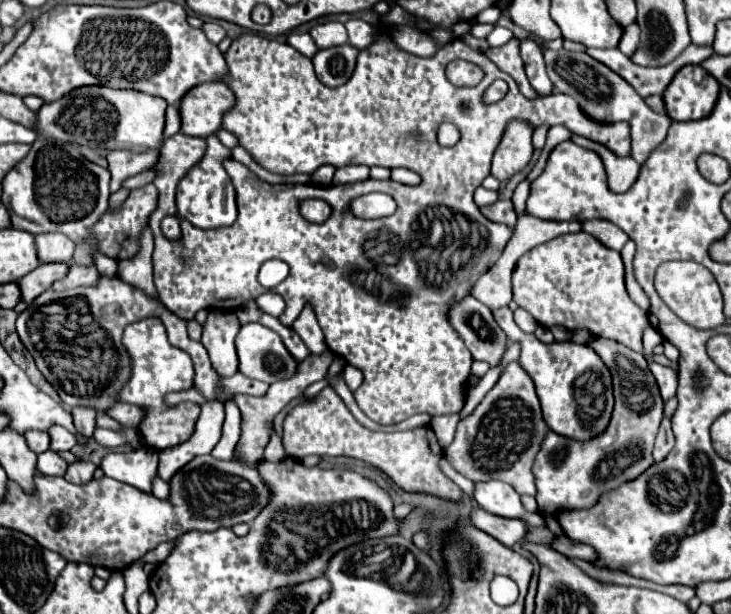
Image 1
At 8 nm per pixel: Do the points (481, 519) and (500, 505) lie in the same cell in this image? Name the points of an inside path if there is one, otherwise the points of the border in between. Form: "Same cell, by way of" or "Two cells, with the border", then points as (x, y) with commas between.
Two cells, with the border (479, 508), (499, 517), (522, 519), (526, 521), (527, 525)

